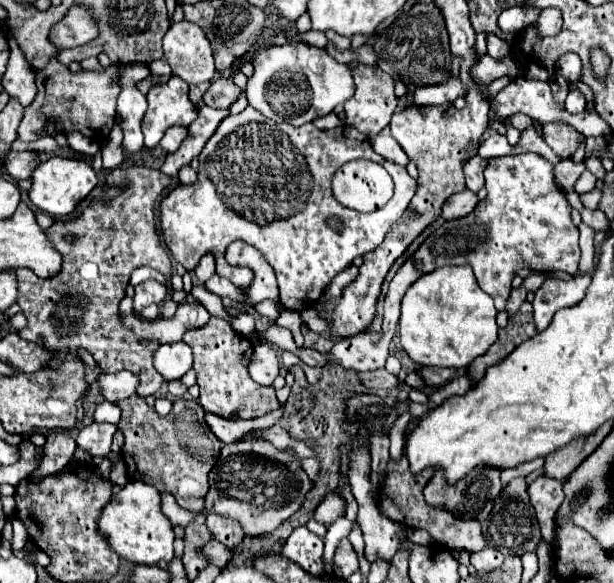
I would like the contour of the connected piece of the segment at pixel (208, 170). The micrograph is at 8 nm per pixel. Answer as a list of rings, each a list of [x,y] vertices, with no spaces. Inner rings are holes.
[[[246,107],[240,115],[226,117],[222,125],[214,131],[214,137],[208,139],[204,149],[198,155],[198,183],[196,185],[178,185],[168,197],[160,203],[160,219],[162,219],[162,235],[168,251],[172,257],[182,263],[186,269],[194,269],[204,253],[212,253],[216,259],[216,273],[220,277],[230,279],[238,287],[248,287],[252,281],[252,271],[244,267],[232,267],[224,259],[226,247],[236,241],[248,241],[258,251],[264,253],[266,261],[276,271],[278,289],[280,289],[280,303],[288,311],[304,311],[318,303],[324,295],[330,281],[352,265],[354,257],[366,255],[374,251],[394,225],[406,211],[410,199],[416,193],[416,181],[408,175],[406,167],[394,165],[380,157],[366,137],[352,139],[344,127],[336,127],[332,131],[320,131],[314,123],[306,123],[302,127],[292,127],[288,123],[276,123],[260,115],[256,109]],[[352,159],[368,159],[382,163],[382,167],[394,179],[394,197],[374,213],[360,213],[354,209],[344,207],[336,201],[332,193],[332,179],[334,173]],[[330,219],[338,219],[342,223],[340,229],[330,227]]]

